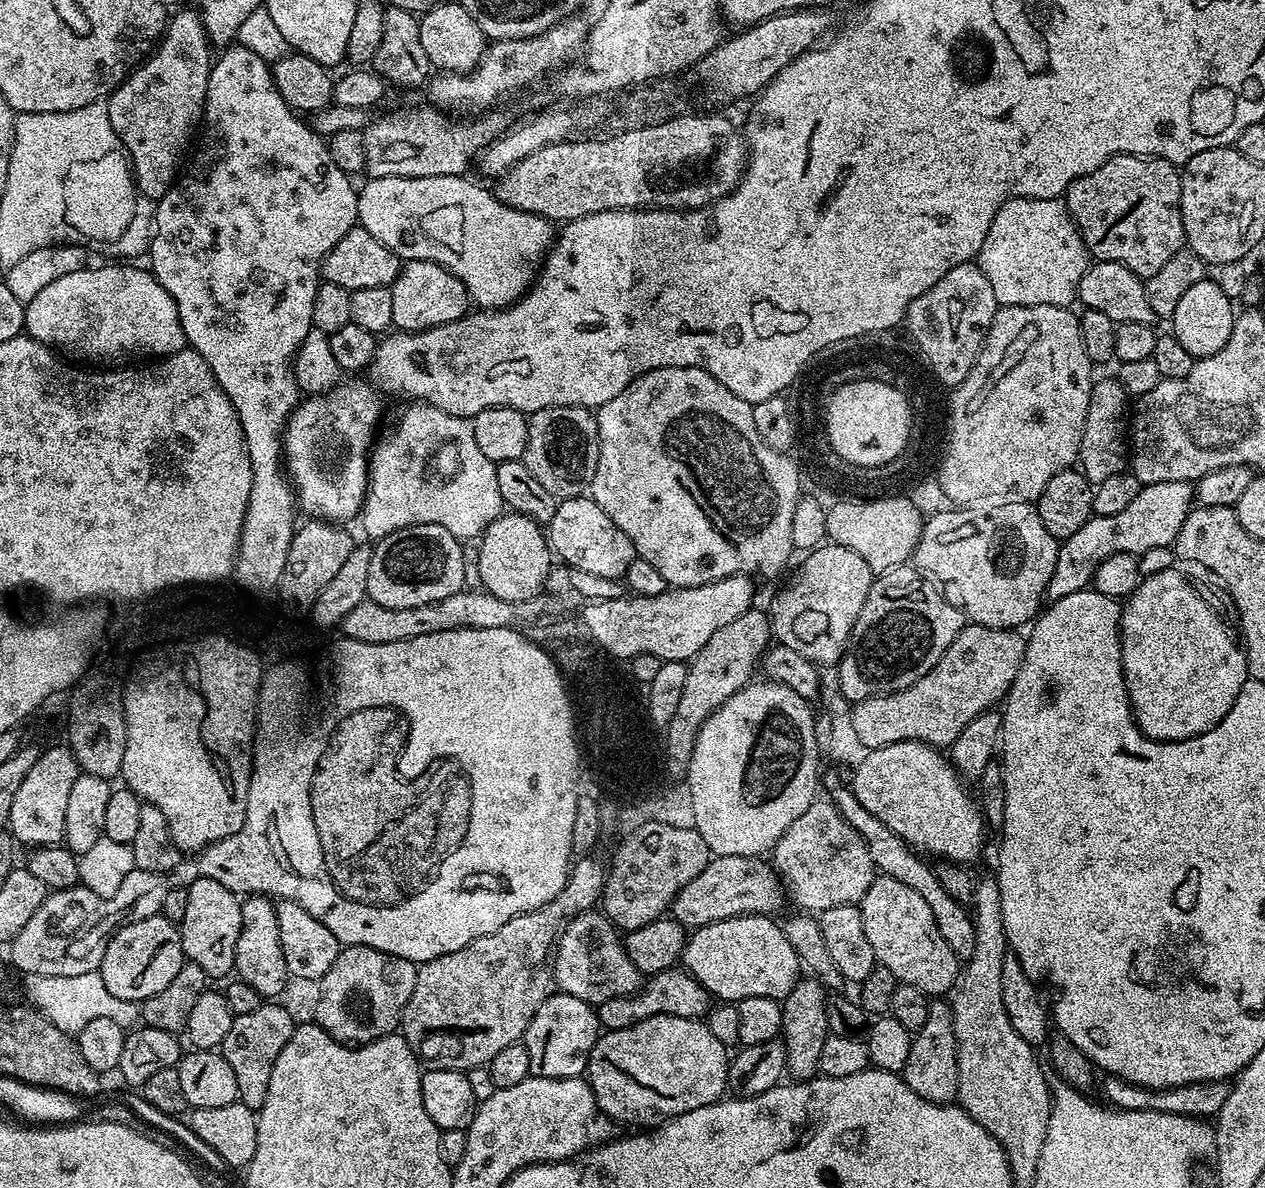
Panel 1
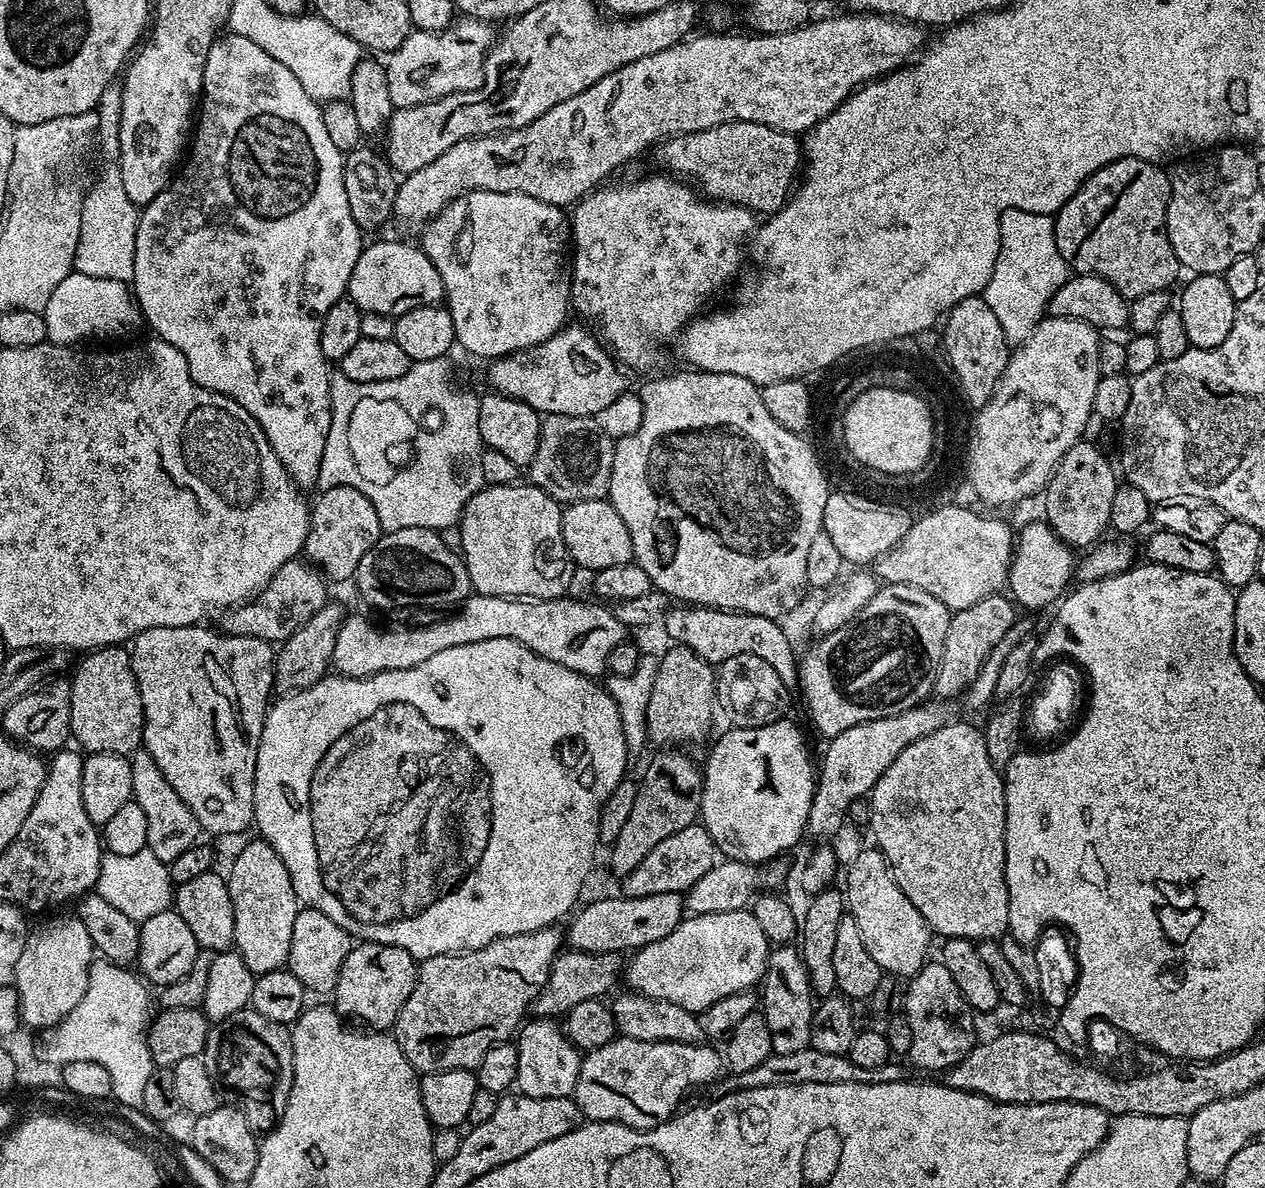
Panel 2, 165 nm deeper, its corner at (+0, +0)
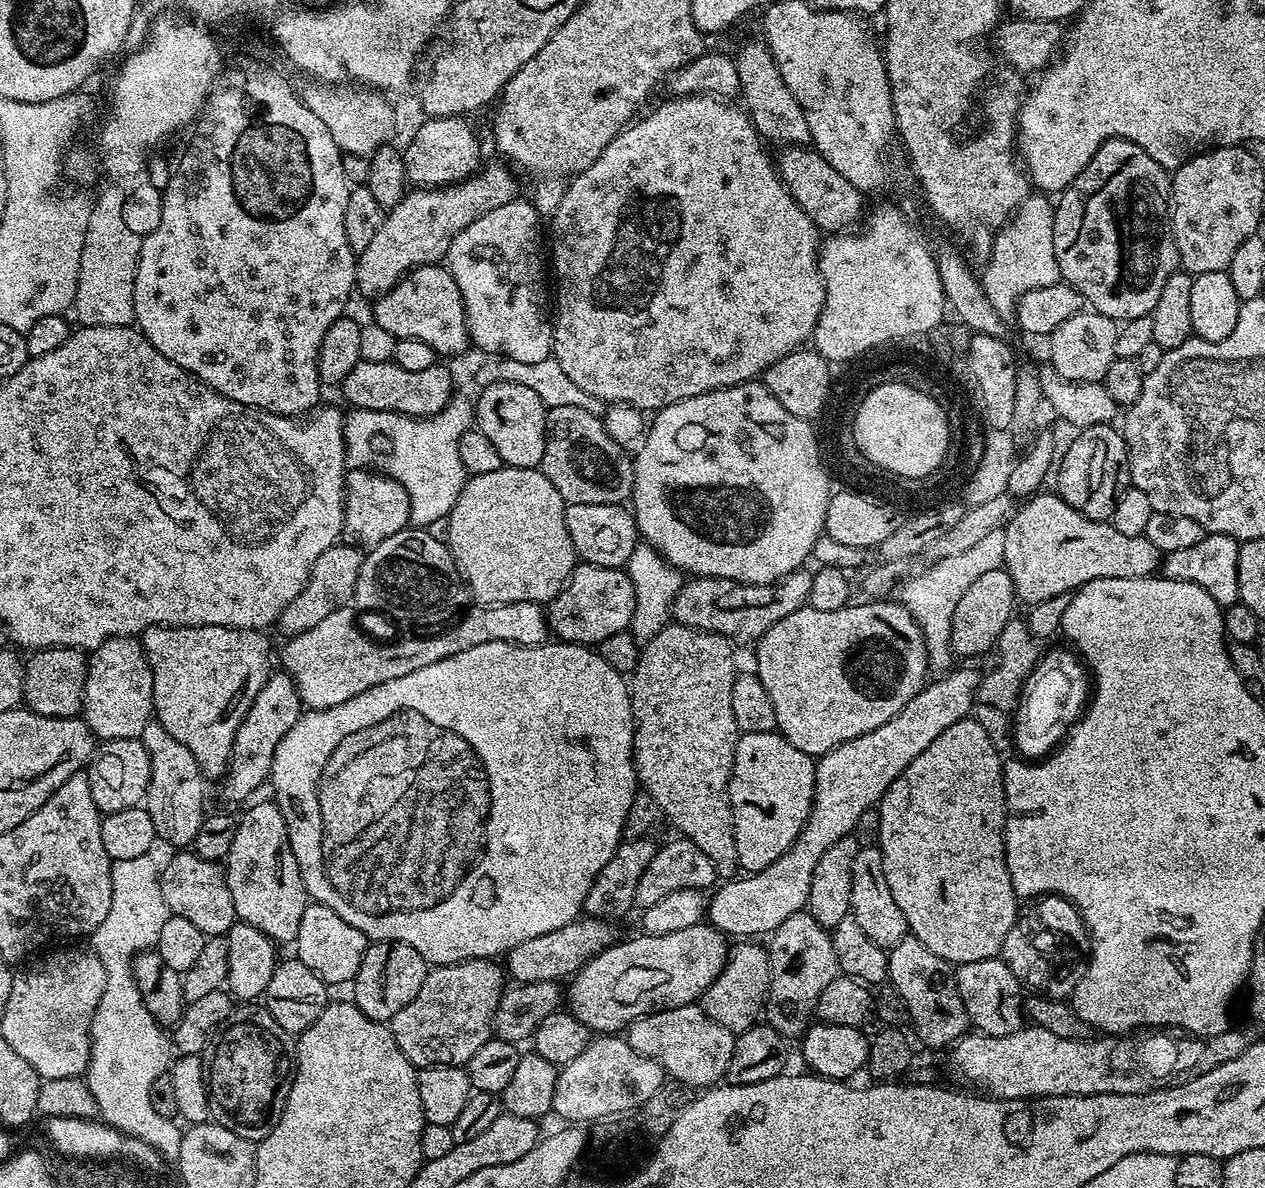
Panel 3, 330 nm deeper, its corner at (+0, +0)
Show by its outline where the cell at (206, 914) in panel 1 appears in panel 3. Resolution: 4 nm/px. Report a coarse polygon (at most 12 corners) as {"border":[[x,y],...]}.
{"border":[[180,850],[160,868],[169,913],[205,938],[237,919],[223,867]]}

